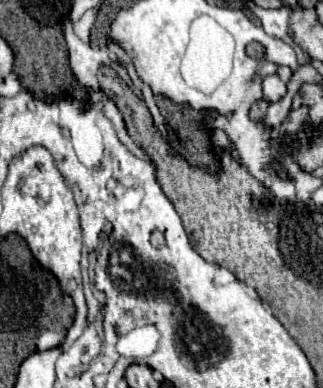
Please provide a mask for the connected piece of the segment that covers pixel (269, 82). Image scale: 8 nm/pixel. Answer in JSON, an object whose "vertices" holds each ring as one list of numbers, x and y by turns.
{"vertices":[[274,74,274,76,266,76,264,78,262,90,264,90,264,98,268,102,278,102,286,94,286,84]]}

